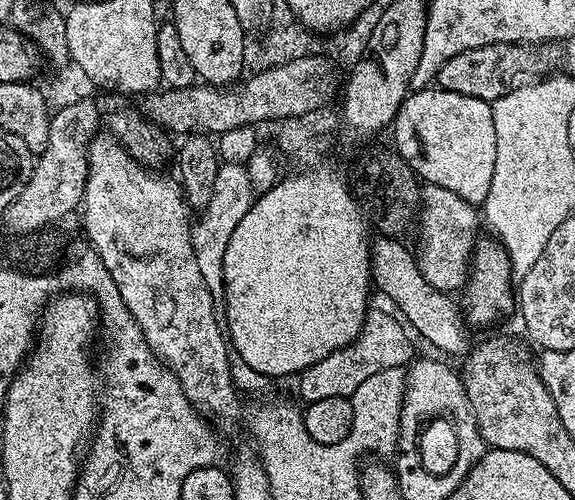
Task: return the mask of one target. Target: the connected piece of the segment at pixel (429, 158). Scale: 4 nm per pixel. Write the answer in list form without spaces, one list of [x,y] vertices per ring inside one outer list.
[[[429,86],[409,91],[402,102],[394,121],[396,128],[395,151],[399,152],[417,177],[424,184],[442,186],[451,190],[473,206],[483,205],[486,194],[490,194],[490,178],[494,178],[496,161],[496,135],[494,134],[493,105],[482,98],[470,98],[466,94],[454,94],[439,86]]]

